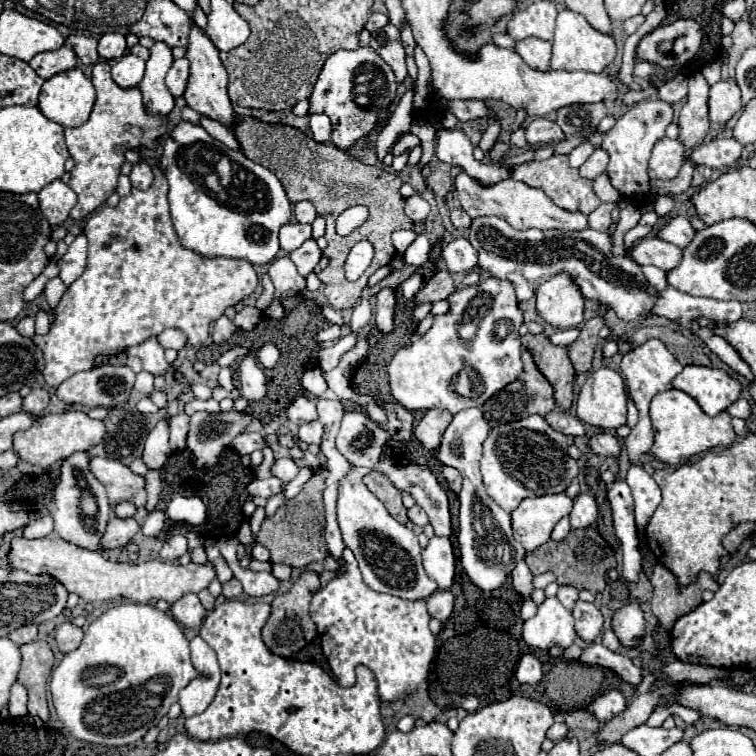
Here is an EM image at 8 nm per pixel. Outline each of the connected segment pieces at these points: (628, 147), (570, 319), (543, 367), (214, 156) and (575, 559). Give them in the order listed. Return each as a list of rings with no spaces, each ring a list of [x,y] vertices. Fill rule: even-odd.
[[[641,101],[633,105],[625,115],[621,115],[615,127],[607,133],[601,143],[611,157],[607,173],[611,183],[629,199],[643,199],[643,205],[653,201],[653,193],[649,189],[649,175],[647,175],[647,161],[651,155],[653,145],[665,137],[665,127],[673,121],[673,109],[665,101]]]
[[[567,273],[555,275],[537,289],[537,313],[557,329],[577,327],[583,321],[583,301]]]
[[[543,333],[541,335],[523,335],[521,337],[523,347],[533,355],[533,361],[537,369],[545,375],[545,379],[553,387],[553,397],[555,403],[561,409],[569,409],[575,393],[573,393],[573,383],[575,383],[575,371],[567,355],[567,347],[557,347],[553,345]]]
[[[181,121],[171,135],[165,139],[161,169],[169,183],[169,205],[173,227],[183,243],[183,247],[193,249],[205,257],[233,257],[247,259],[255,265],[267,265],[275,259],[279,251],[279,229],[289,223],[291,203],[285,195],[279,179],[259,163],[247,159],[241,151],[227,149],[221,141],[213,139],[203,127]],[[225,159],[225,171],[219,171],[219,163]]]
[[[573,529],[563,541],[547,541],[535,551],[525,553],[525,563],[529,565],[533,575],[541,575],[551,571],[557,577],[559,585],[571,585],[575,589],[589,589],[593,595],[605,589],[605,573],[615,567],[615,553],[605,543],[605,539],[597,533],[597,529]]]

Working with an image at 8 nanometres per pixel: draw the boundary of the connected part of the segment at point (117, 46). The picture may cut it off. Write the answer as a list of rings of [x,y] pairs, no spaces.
[[[107,33],[99,39],[99,57],[107,59],[107,61],[115,61],[119,57],[123,57],[127,51],[127,43],[125,43],[125,35],[121,33]]]

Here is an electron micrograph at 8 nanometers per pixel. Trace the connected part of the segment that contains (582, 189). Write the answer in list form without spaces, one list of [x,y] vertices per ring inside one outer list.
[[[553,155],[547,161],[529,161],[529,163],[521,163],[521,165],[513,165],[511,177],[527,183],[531,187],[539,187],[547,197],[551,197],[555,201],[555,205],[559,205],[567,211],[581,211],[581,213],[589,215],[591,211],[595,211],[601,205],[599,197],[593,193],[593,181],[583,179],[579,175],[579,169],[569,167],[567,155]]]

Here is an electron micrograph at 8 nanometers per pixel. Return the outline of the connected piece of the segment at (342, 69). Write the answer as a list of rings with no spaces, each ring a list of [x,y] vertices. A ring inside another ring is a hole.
[[[359,47],[355,51],[337,51],[333,53],[325,65],[323,71],[313,87],[313,93],[309,97],[309,115],[325,113],[333,123],[331,143],[343,151],[357,145],[359,139],[365,139],[375,129],[375,121],[383,109],[389,109],[397,101],[397,81],[391,71],[391,67],[371,49],[371,47]],[[357,95],[367,95],[373,101],[373,107],[359,107],[355,103]]]

